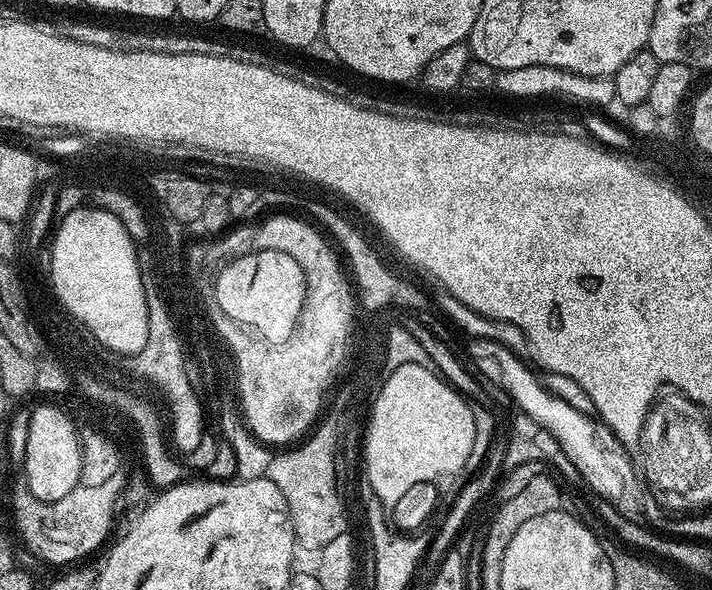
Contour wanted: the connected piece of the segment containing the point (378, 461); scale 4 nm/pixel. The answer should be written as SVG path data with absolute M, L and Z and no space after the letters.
M411 363L394 370L371 401L370 415L366 420L368 437L364 440L364 468L368 471L371 495L379 500L385 509L391 510L402 494L418 482L436 482L441 478L453 476L463 468L474 445L472 410L473 405L435 371Z

